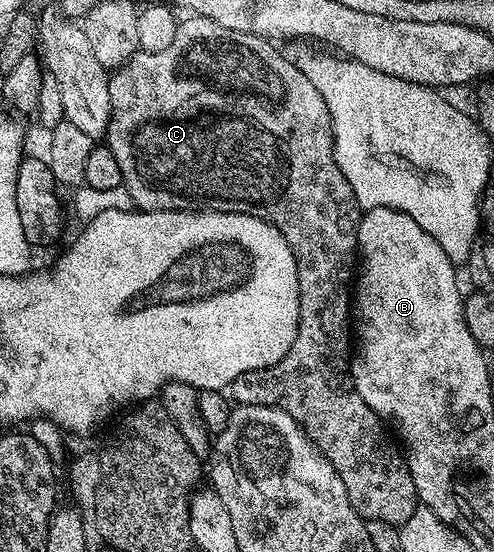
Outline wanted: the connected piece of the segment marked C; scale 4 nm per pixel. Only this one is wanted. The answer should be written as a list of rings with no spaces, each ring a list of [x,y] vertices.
[[[196,16],[186,17],[186,22],[182,21],[177,28],[177,34],[170,43],[163,46],[161,51],[138,52],[117,67],[116,70],[112,71],[108,75],[109,77],[109,88],[110,88],[110,122],[107,133],[107,144],[111,148],[111,152],[115,152],[115,161],[119,163],[119,172],[123,172],[123,180],[121,181],[123,189],[128,192],[130,203],[136,209],[142,212],[148,212],[151,210],[200,210],[202,208],[207,210],[218,210],[219,212],[235,212],[236,214],[250,214],[255,216],[259,220],[264,222],[270,222],[275,228],[279,228],[279,232],[283,232],[283,236],[287,240],[287,244],[291,244],[291,252],[295,256],[295,264],[297,265],[297,271],[299,272],[299,328],[297,329],[297,335],[295,340],[291,344],[291,348],[287,352],[287,356],[283,360],[279,360],[279,364],[274,366],[268,366],[266,370],[252,370],[247,372],[243,376],[239,376],[233,381],[231,387],[231,398],[234,403],[242,406],[280,406],[283,412],[287,412],[293,419],[295,419],[302,428],[305,429],[305,433],[309,435],[309,439],[321,449],[321,454],[333,465],[335,472],[339,472],[339,476],[343,480],[343,484],[347,488],[347,496],[351,500],[351,504],[355,508],[355,512],[364,518],[366,523],[371,521],[385,521],[389,525],[400,527],[401,523],[411,520],[411,516],[417,511],[419,505],[419,499],[417,496],[417,489],[415,484],[411,480],[411,472],[409,471],[409,465],[405,462],[402,451],[395,445],[394,439],[388,438],[385,435],[386,427],[383,425],[380,418],[378,418],[375,412],[371,412],[371,408],[367,408],[367,404],[363,404],[363,400],[357,395],[356,390],[351,388],[351,342],[349,346],[349,334],[351,338],[351,287],[355,282],[355,267],[359,262],[359,251],[357,248],[357,229],[361,223],[362,209],[358,206],[353,193],[351,192],[350,185],[347,184],[347,180],[343,176],[341,169],[337,167],[337,162],[333,158],[333,125],[331,124],[331,116],[327,112],[327,104],[313,84],[307,80],[307,76],[303,76],[303,72],[297,67],[296,61],[284,58],[279,51],[276,50],[272,41],[260,38],[254,34],[244,34],[243,32],[235,32],[231,28],[223,28],[223,24],[215,24],[215,20],[207,20],[206,18],[199,18]]]

